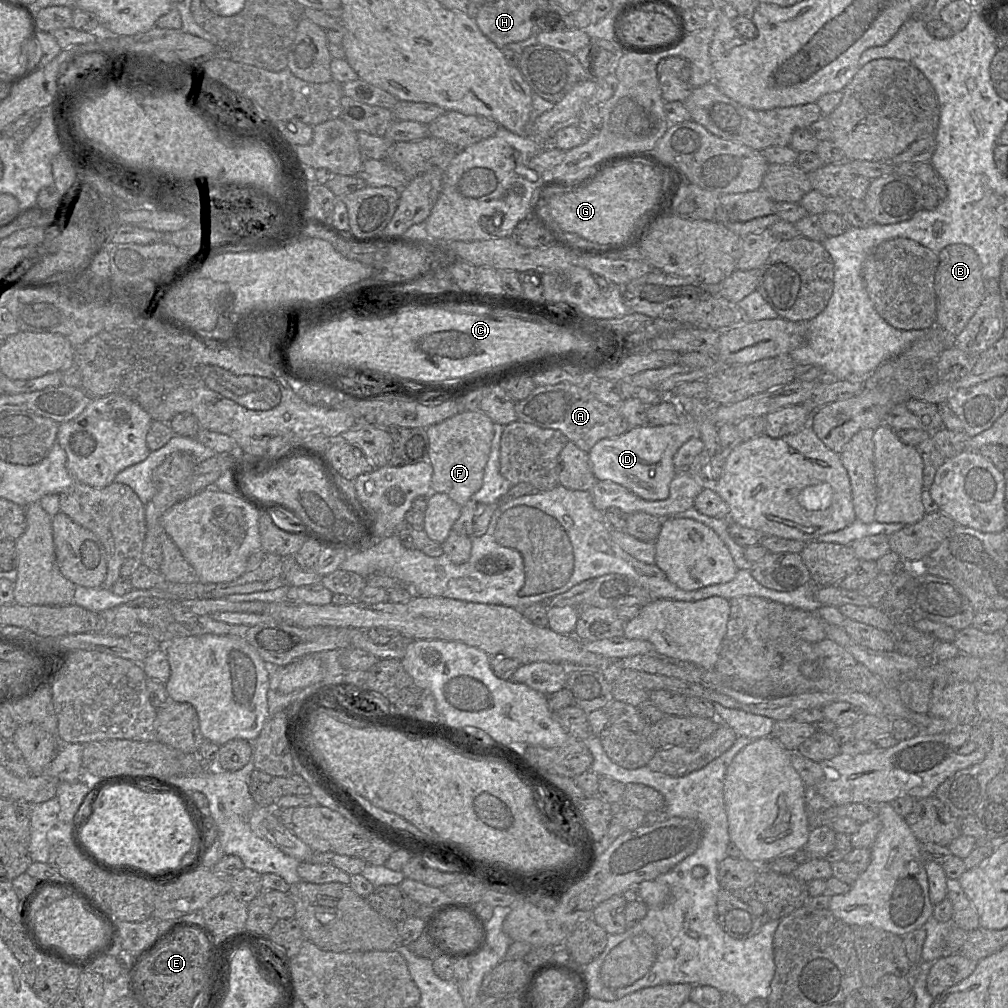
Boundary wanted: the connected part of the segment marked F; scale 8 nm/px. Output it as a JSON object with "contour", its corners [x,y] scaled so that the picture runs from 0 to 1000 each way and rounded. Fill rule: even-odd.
{"contour":[[[457,408],[454,411],[423,425],[425,458],[429,463],[428,489],[442,490],[451,499],[460,502],[477,484],[483,459],[490,419],[478,409]]]}

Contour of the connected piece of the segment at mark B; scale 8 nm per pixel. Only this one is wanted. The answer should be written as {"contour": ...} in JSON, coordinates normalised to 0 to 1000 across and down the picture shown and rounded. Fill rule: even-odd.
{"contour":[[[943,242],[931,252],[931,265],[927,277],[929,291],[929,322],[950,332],[978,295],[974,276],[974,262],[969,251],[960,243]]]}

